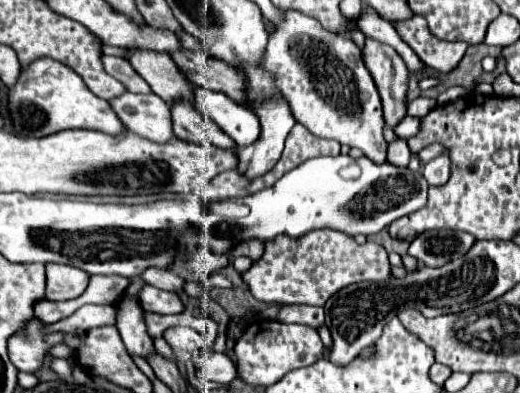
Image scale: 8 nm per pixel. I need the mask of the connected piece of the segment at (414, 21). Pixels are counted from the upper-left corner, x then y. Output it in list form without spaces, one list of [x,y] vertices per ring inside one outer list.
[[[413,16],[409,20],[391,22],[399,36],[415,50],[415,54],[431,68],[439,70],[441,74],[449,74],[455,70],[465,56],[467,44],[465,42],[447,42],[429,34],[427,22],[421,16]]]

